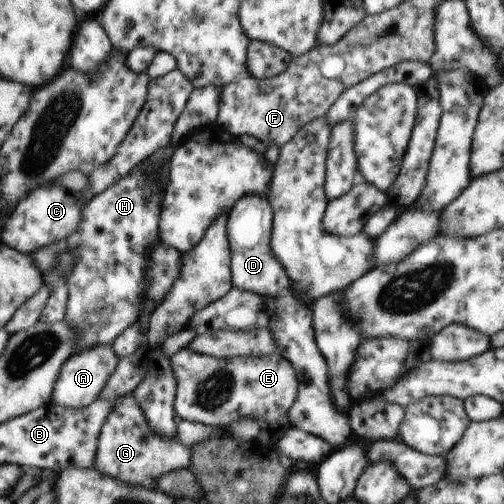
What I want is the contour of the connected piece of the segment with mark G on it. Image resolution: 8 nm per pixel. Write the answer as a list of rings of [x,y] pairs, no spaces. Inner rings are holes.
[[[131,393],[114,401],[112,412],[101,421],[100,431],[94,468],[100,474],[112,476],[130,487],[157,488],[158,478],[172,470],[187,468],[189,460],[192,460],[191,447],[182,444],[178,438],[164,440],[164,436],[152,432],[140,404],[134,400]]]

